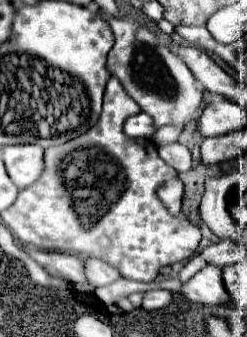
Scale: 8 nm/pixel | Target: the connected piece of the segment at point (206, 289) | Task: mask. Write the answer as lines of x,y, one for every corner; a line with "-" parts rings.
204,266
198,274
182,284
180,294
194,304
206,306
230,302
230,294
226,294
226,288
222,286
222,270
218,270
216,266

